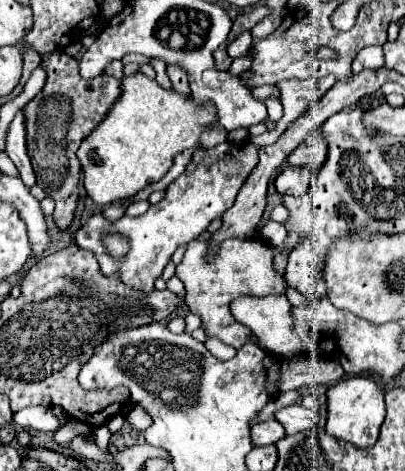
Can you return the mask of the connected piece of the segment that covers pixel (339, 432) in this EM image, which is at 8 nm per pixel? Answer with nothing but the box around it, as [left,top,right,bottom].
[325,375,385,449]

